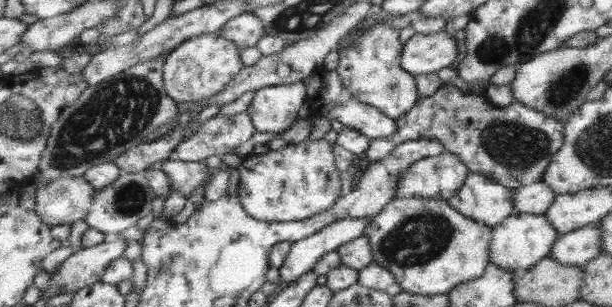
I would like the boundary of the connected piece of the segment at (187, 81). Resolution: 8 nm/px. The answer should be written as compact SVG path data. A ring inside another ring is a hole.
M218 32L202 34L176 46L165 60L165 90L179 102L197 102L218 95L245 69L241 49Z

